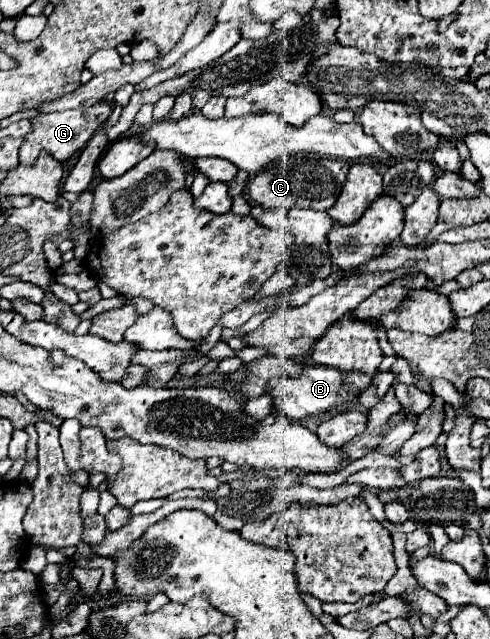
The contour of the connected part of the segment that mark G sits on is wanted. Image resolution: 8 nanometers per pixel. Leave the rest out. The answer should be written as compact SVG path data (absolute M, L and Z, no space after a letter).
M97 102L97 104L87 106L87 108L75 108L75 110L49 112L49 114L35 116L31 120L31 132L25 136L25 140L19 148L19 162L33 164L41 150L49 152L59 162L67 160L69 156L73 156L77 150L81 150L91 140L95 130L107 122L109 114L111 114L111 106L107 102Z

